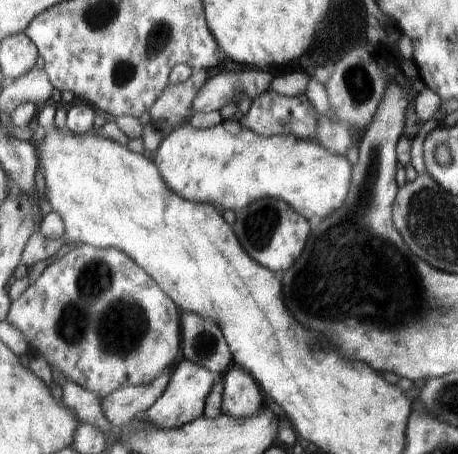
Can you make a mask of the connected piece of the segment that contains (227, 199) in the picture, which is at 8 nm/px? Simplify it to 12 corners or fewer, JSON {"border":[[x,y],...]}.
{"border":[[237,117],[165,132],[170,191],[219,211],[283,200],[312,222],[345,203],[346,157]]}

